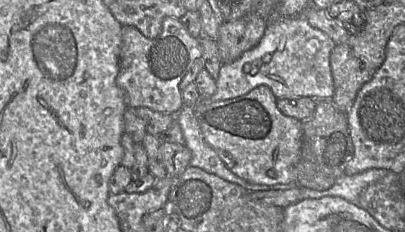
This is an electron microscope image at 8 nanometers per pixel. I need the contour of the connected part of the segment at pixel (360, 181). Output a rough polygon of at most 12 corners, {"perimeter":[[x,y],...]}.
{"perimeter":[[389,170],[343,174],[327,190],[300,187],[301,197],[341,197],[359,205],[365,187]]}

